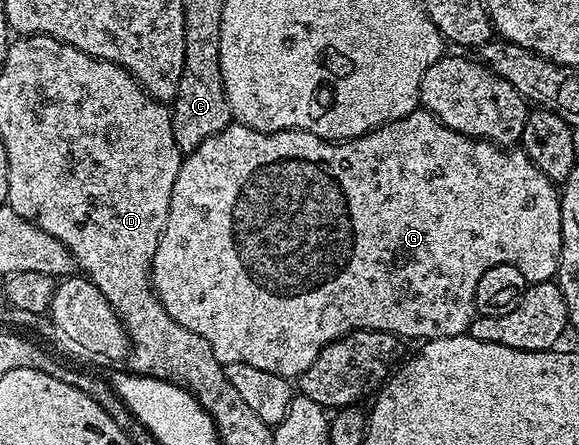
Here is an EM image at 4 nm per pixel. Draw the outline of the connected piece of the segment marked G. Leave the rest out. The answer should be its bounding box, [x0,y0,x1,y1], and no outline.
[152,109,562,378]

